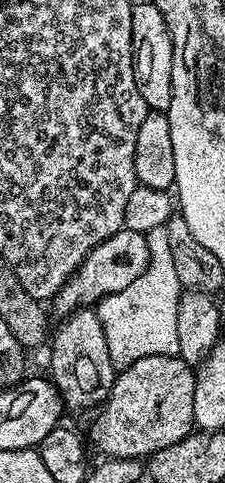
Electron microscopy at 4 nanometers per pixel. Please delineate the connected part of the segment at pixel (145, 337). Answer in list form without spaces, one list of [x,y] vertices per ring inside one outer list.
[[[165,247],[151,250],[149,267],[125,291],[117,291],[113,295],[98,302],[97,312],[101,319],[101,327],[105,327],[105,343],[109,343],[109,359],[113,359],[116,370],[127,369],[137,359],[145,359],[149,355],[176,356],[179,351],[177,343],[177,313],[181,286],[177,279],[177,271],[171,266],[171,256]]]

